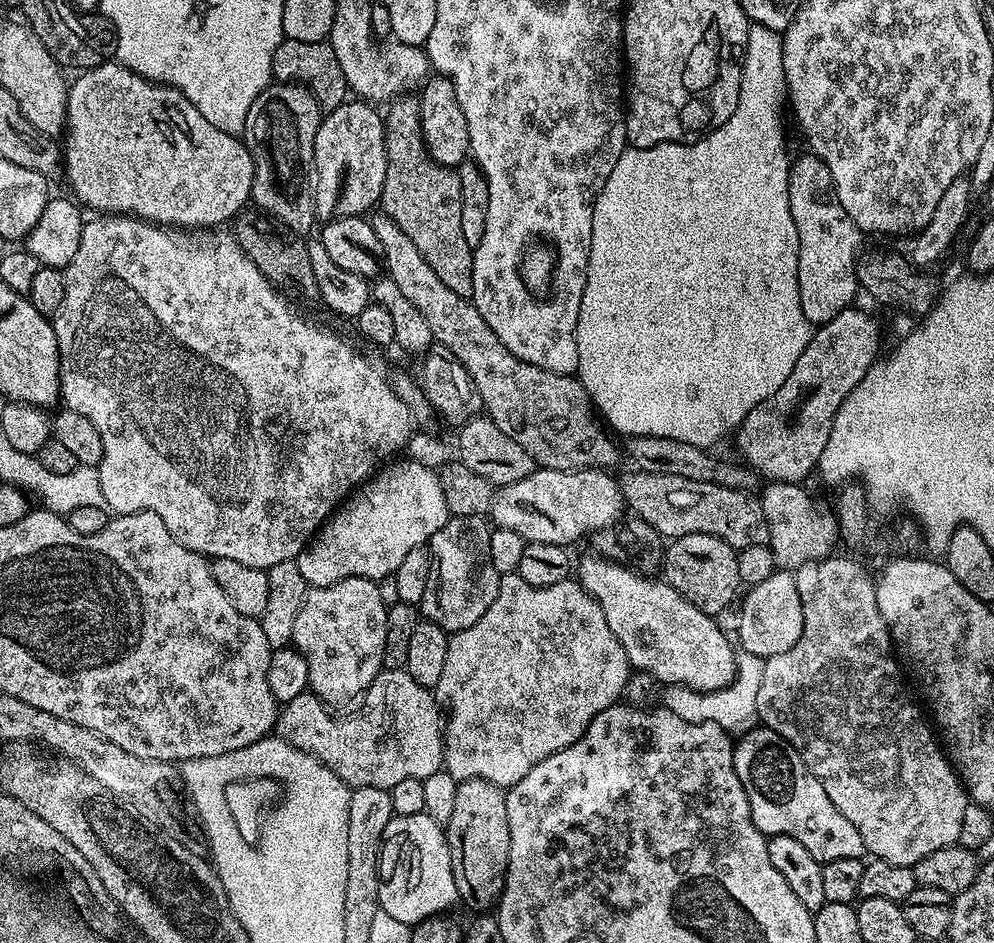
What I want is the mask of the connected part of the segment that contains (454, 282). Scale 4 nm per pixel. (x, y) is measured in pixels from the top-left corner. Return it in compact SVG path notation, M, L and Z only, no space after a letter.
M415 95L396 97L383 113L386 142L386 182L382 186L379 207L422 250L426 262L454 290L454 294L471 297L474 290L473 249L462 235L462 182L459 171L434 162L420 125L420 102Z

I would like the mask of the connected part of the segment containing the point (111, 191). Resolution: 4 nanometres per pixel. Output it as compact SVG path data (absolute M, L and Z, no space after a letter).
M101 62L93 68L83 69L75 81L71 81L68 90L68 123L66 135L62 140L62 172L68 175L68 184L72 187L71 195L85 209L93 208L96 214L131 214L141 220L157 226L175 226L180 230L212 230L217 226L231 221L245 211L246 205L252 198L252 187L254 186L254 158L250 154L248 145L244 143L239 135L231 132L218 130L218 126L210 126L202 114L177 88L169 84L158 84L154 80L147 80L132 69L119 62Z

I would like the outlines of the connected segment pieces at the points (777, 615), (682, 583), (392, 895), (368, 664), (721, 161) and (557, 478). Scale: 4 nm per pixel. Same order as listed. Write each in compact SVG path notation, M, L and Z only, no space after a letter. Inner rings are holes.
M777 570L766 578L766 582L758 582L747 589L744 605L740 608L740 625L736 632L740 635L740 644L748 651L749 657L770 657L782 654L782 650L790 650L794 642L802 634L802 598L798 594L798 582L795 575L788 570Z
M686 534L685 536L675 537L667 545L666 551L662 556L662 573L663 579L686 602L690 602L693 608L702 610L707 616L713 618L719 617L719 612L724 612L732 604L732 599L736 596L736 591L742 588L738 578L738 558L736 557L737 549L732 548L722 538L711 536L710 534Z
M425 812L409 816L393 816L386 826L384 839L381 842L379 876L379 911L390 914L390 918L398 918L398 922L406 922L409 926L422 923L428 916L451 913L451 908L457 907L460 899L458 886L454 886L454 870L450 866L450 850L445 829Z
M351 576L342 582L334 582L325 588L312 588L308 597L294 618L292 644L306 658L308 687L325 705L340 704L343 700L355 701L374 682L384 668L384 647L386 646L386 618L389 605L384 604L377 581L361 576Z
M749 23L748 46L742 57L740 97L734 105L732 117L721 128L702 136L690 144L655 144L649 148L625 147L624 153L614 162L606 186L594 202L588 281L578 310L576 341L578 366L575 375L592 399L595 411L613 433L630 436L657 436L674 438L690 446L708 450L724 435L735 433L742 417L750 414L758 402L770 398L794 370L794 362L802 358L802 350L810 342L814 325L806 318L798 290L798 230L790 214L788 201L788 170L790 155L784 145L784 108L786 112L786 85L781 33L761 24Z
M537 467L518 482L499 485L498 495L492 501L491 523L496 528L514 530L529 544L572 546L587 532L595 534L603 528L611 528L625 515L626 503L620 493L620 482L612 474L602 468L567 472Z

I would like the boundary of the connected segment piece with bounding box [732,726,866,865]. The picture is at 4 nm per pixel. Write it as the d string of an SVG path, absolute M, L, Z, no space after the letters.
M757 726L751 732L745 732L735 741L732 753L738 782L742 782L750 802L752 821L764 837L798 838L798 842L802 842L821 865L834 862L834 858L861 858L865 855L862 834L858 834L854 822L830 802L830 794L826 794L822 782L814 778L794 746L774 734L774 730Z

